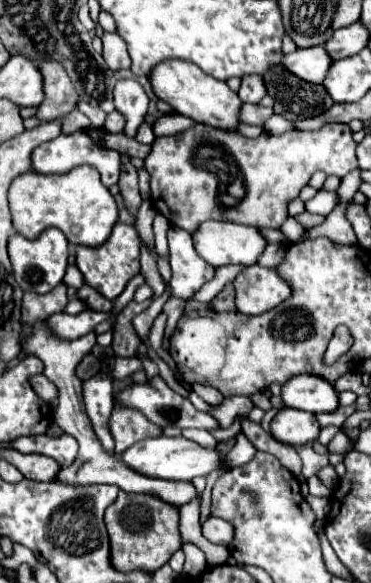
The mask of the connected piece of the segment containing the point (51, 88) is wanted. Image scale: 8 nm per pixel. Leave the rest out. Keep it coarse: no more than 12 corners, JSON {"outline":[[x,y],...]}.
{"outline":[[44,60],[46,98],[36,116],[60,120],[76,108],[74,92],[62,64]]}

